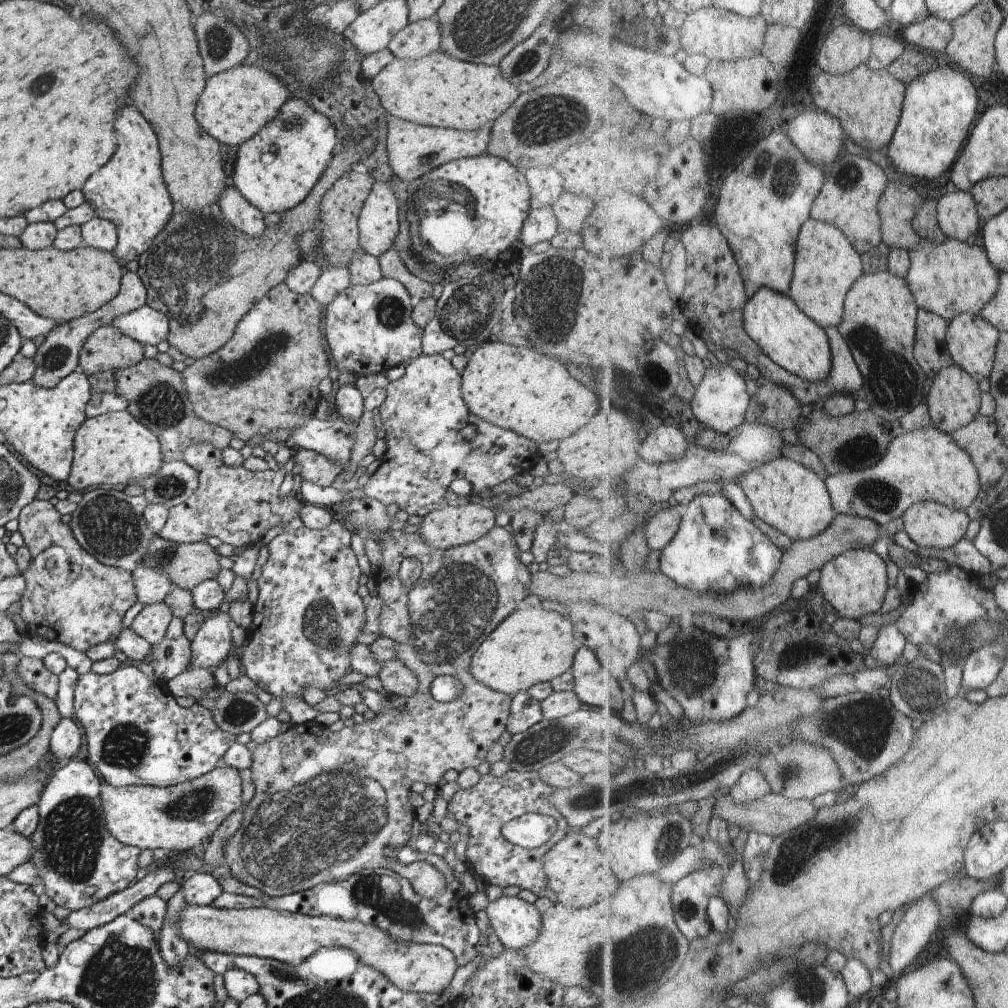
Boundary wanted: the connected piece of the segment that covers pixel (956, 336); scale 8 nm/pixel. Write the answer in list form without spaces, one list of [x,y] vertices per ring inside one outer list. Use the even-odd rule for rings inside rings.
[[[964,313],[956,320],[951,321],[951,330],[948,333],[950,350],[958,365],[972,373],[980,382],[991,379],[994,374],[1000,342],[1003,336],[995,324],[992,324],[984,315]]]

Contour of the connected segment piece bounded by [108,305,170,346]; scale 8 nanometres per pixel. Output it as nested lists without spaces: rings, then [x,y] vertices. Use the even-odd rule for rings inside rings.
[[[147,305],[117,317],[108,325],[118,328],[124,336],[130,336],[144,345],[156,346],[163,340],[167,340],[170,334],[167,316]]]

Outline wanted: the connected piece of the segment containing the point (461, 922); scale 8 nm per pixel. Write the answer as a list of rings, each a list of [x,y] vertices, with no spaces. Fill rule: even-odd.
[[[408,845],[399,849],[400,862],[410,864],[414,860],[426,860],[438,869],[446,880],[446,890],[436,898],[418,895],[408,884],[407,879],[388,868],[366,868],[349,876],[345,881],[320,883],[302,892],[282,897],[248,898],[239,894],[222,891],[212,902],[212,906],[221,909],[272,908],[290,912],[300,912],[308,916],[330,916],[344,920],[356,919],[370,926],[378,926],[388,932],[394,940],[444,946],[454,952],[458,967],[468,965],[476,958],[476,944],[480,930],[476,926],[475,912],[469,906],[469,896],[461,882],[456,879],[452,868],[444,857],[422,854]]]

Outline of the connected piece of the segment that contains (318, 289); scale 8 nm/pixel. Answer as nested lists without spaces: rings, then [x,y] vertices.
[[[333,264],[331,268],[323,270],[310,294],[320,305],[326,308],[340,292],[350,286],[351,277],[348,266]]]

